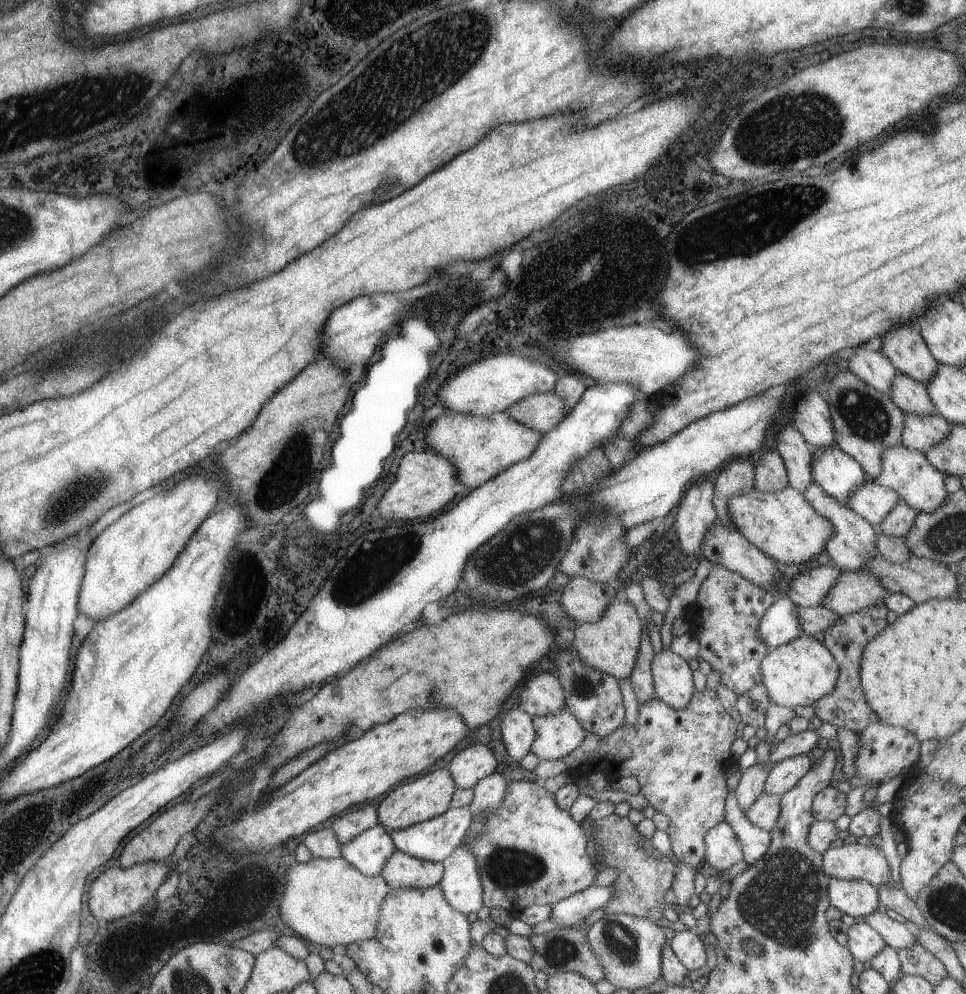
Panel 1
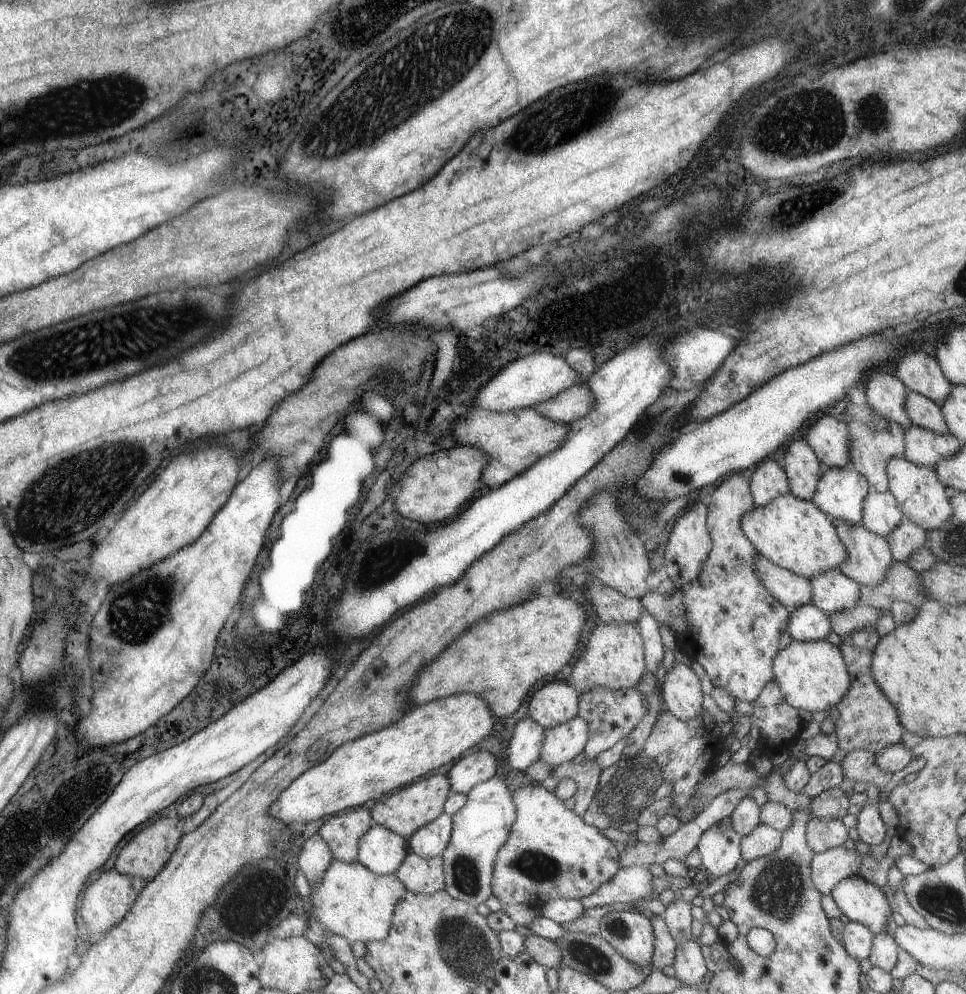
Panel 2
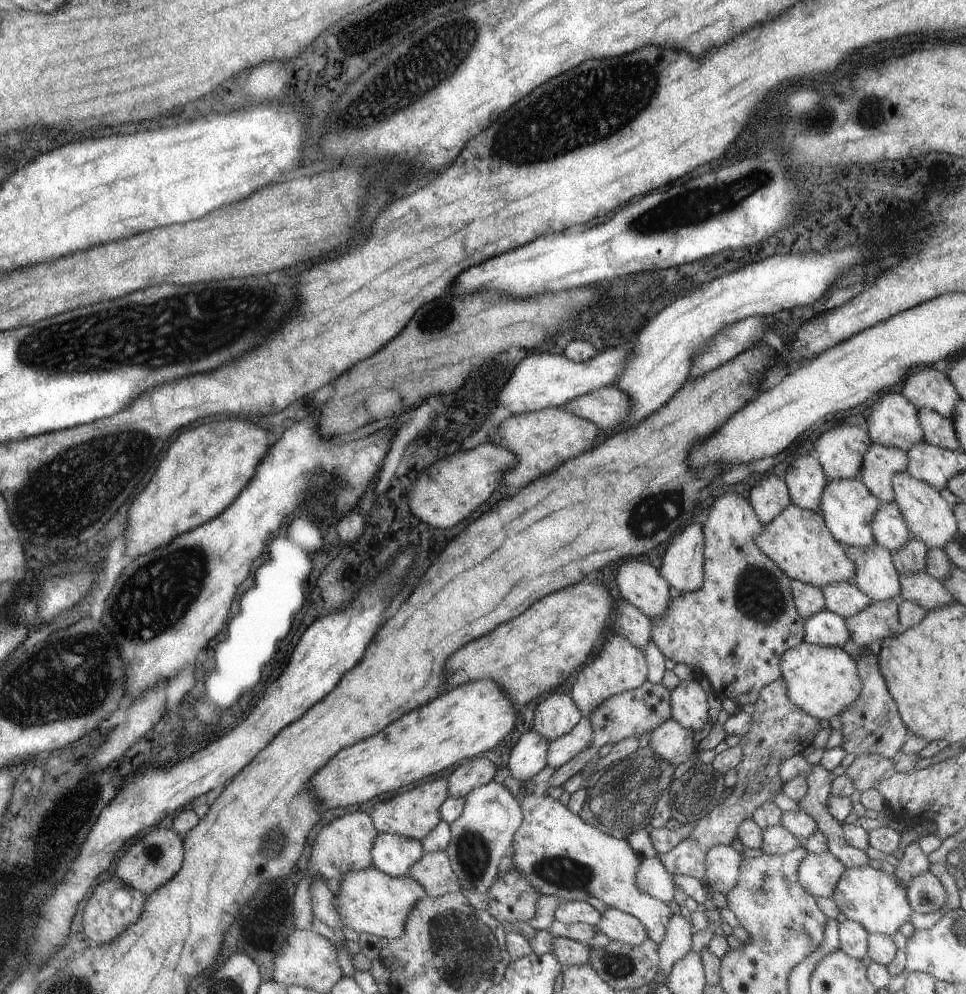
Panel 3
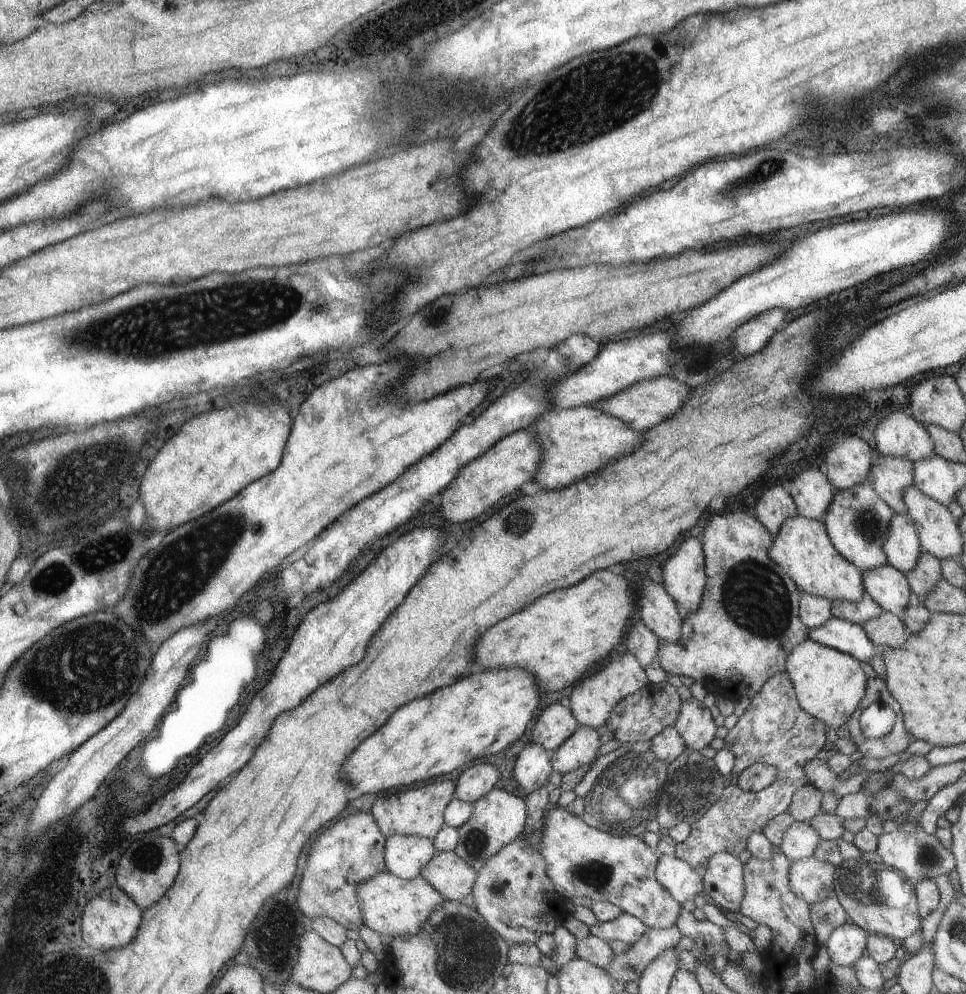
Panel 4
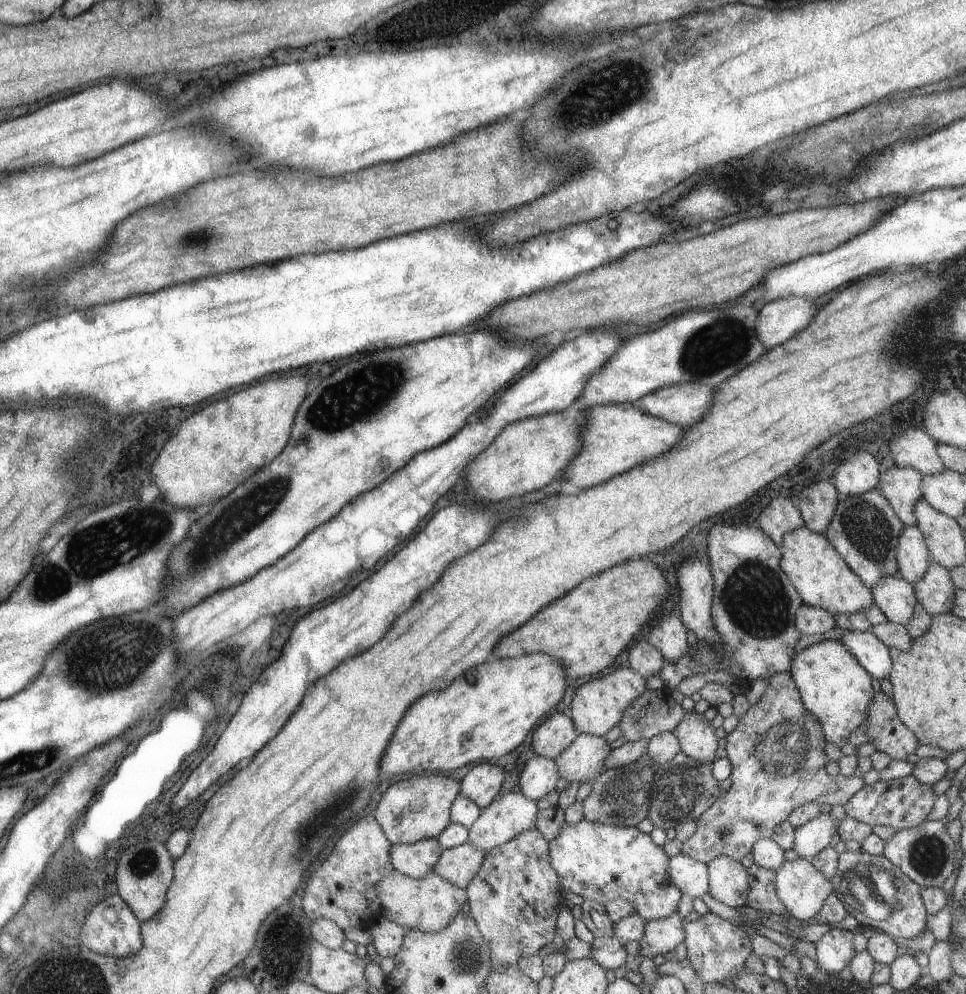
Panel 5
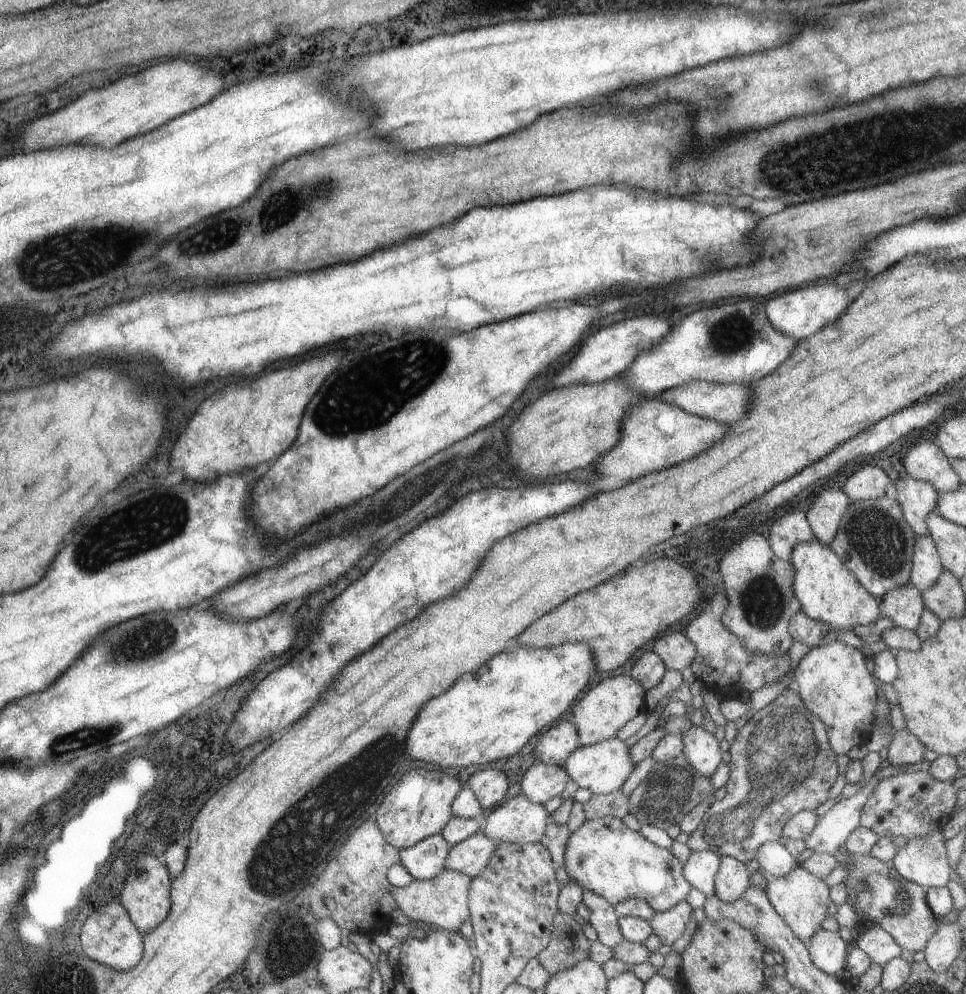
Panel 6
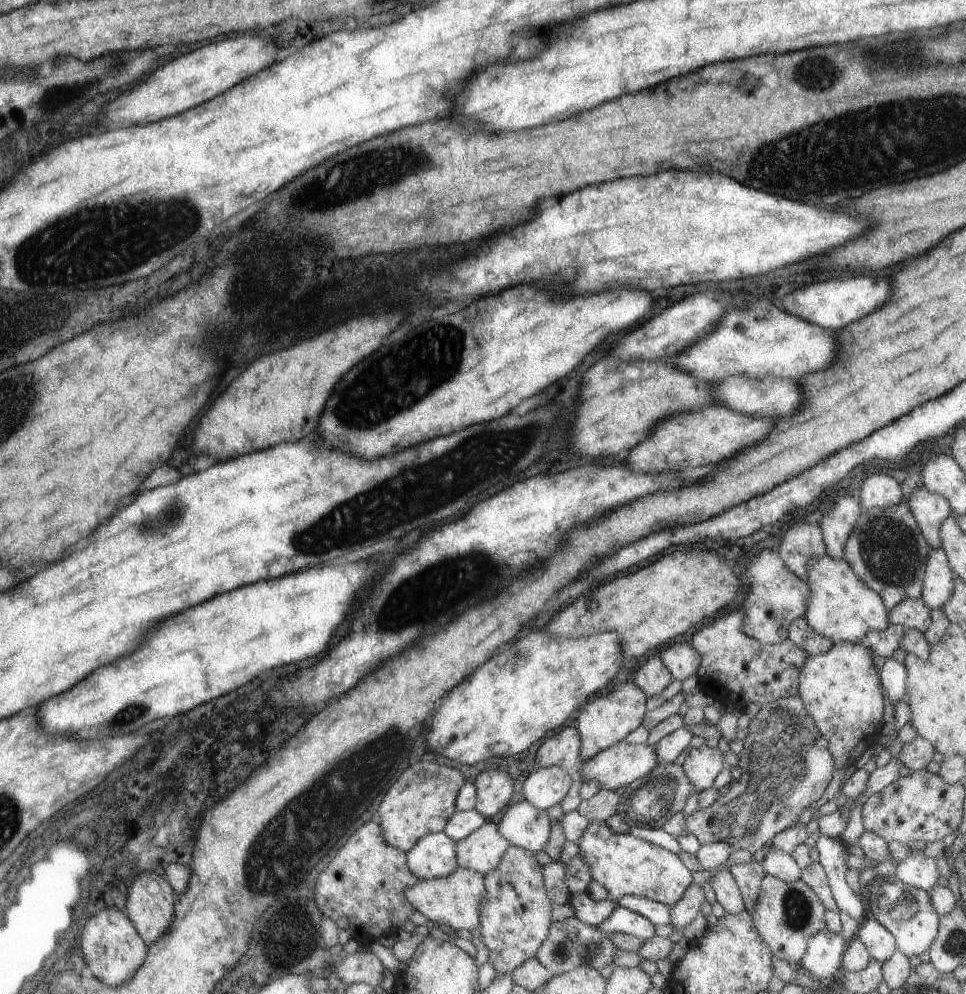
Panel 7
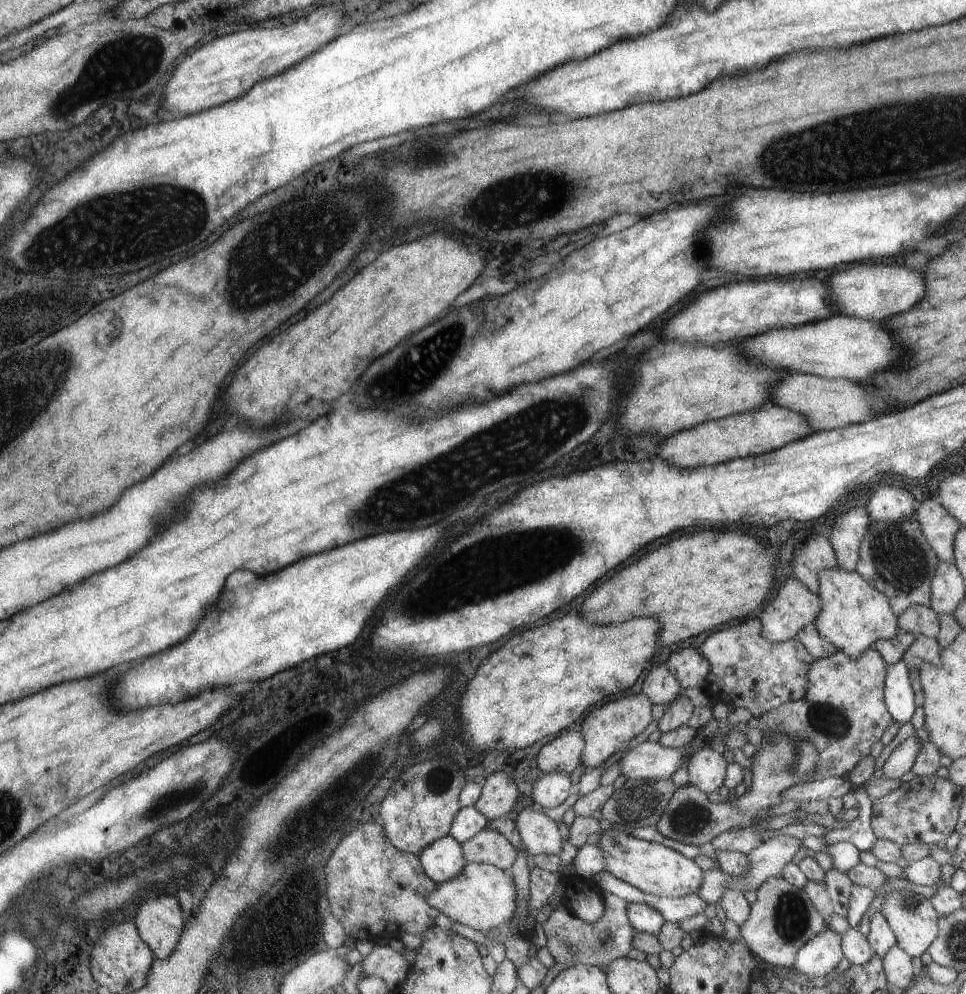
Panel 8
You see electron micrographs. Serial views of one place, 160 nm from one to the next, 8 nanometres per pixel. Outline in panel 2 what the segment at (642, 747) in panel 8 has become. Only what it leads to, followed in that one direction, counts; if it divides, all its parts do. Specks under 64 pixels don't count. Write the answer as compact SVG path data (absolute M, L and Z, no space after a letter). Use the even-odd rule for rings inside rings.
M577 715L561 724L544 729L540 760L551 768L571 761L584 750L589 738L589 725Z

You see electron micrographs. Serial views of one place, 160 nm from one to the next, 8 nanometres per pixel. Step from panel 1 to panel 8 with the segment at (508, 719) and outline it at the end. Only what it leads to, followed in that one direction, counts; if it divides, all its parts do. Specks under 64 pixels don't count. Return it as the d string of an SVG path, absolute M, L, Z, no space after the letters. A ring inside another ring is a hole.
M564 772L544 773L533 780L530 793L537 807L553 808L569 796L569 775Z

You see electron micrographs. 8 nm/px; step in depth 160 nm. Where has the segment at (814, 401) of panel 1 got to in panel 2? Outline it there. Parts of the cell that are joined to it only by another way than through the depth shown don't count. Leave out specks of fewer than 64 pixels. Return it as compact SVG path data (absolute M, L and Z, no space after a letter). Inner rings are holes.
M821 415L805 432L804 443L824 468L843 468L849 465L848 428L833 416Z

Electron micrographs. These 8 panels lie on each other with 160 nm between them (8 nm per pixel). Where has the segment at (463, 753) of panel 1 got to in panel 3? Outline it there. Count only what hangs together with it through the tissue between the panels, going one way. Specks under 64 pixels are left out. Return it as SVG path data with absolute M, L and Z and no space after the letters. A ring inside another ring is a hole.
M474 758L457 766L447 777L447 790L452 797L461 798L473 788L489 783L495 766L487 758Z

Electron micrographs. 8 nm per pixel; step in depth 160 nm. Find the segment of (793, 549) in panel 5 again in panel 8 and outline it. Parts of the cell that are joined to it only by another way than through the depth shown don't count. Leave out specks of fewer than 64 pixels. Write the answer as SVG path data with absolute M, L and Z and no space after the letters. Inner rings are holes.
M837 566L819 571L817 595L821 601L821 610L813 624L818 629L819 636L826 637L837 650L852 659L856 659L876 640L890 639L899 630L898 617L887 597L863 580L855 570L846 571Z

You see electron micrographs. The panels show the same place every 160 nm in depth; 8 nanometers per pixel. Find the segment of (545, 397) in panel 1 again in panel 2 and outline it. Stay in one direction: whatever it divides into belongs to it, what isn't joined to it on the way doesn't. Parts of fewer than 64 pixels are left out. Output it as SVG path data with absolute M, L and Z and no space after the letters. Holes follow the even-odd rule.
M585 384L565 388L550 399L538 402L531 408L556 423L568 424L576 421L594 405L594 398Z

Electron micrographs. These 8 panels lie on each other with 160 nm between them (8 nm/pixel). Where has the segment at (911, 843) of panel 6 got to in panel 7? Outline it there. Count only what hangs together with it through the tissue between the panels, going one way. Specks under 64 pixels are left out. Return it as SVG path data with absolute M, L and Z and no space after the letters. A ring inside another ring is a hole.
M911 853L899 862L896 862L893 875L906 885L928 892L940 877L935 859L925 857L921 853Z

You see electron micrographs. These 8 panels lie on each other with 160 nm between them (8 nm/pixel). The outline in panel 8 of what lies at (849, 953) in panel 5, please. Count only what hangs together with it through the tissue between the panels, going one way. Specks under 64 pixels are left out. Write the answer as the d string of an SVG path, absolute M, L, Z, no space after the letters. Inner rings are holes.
M823 928L797 952L791 968L809 978L831 972L842 957L842 935Z

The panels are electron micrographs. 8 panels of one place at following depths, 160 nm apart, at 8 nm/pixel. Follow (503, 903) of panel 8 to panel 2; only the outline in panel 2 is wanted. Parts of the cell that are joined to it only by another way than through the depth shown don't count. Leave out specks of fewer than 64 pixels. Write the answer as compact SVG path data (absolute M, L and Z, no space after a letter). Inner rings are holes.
M333 859L327 865L321 880L310 887L310 895L308 896L310 916L326 929L327 933L343 937L349 944L352 942L374 943L385 939L390 930L390 920L394 914L395 906L407 892L393 873L388 875L372 873L357 860L347 863Z

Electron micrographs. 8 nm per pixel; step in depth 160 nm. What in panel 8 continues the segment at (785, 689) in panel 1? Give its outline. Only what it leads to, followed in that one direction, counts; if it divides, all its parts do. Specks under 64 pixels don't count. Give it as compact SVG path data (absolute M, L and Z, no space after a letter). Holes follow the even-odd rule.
M872 646L856 659L836 650L832 655L812 661L806 672L809 686L805 696L767 711L757 718L757 727L763 738L767 738L769 731L777 731L795 741L811 741L819 752L814 780L847 776L847 772L869 754L869 746L879 740L885 728L893 722L886 704L883 704L886 661Z

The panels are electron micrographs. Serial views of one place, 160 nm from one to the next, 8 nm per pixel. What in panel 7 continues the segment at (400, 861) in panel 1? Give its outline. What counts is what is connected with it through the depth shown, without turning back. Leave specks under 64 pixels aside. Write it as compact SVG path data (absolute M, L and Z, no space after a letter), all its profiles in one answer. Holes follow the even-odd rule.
M493 822L483 823L469 836L456 842L457 866L484 875L498 866L502 854L509 847Z

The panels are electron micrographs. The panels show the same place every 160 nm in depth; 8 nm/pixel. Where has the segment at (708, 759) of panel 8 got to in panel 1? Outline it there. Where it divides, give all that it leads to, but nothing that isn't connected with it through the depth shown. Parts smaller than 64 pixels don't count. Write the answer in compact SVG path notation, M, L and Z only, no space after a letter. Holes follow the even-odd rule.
M662 647L651 661L654 696L671 708L682 709L690 702L693 690L691 670L683 658Z

